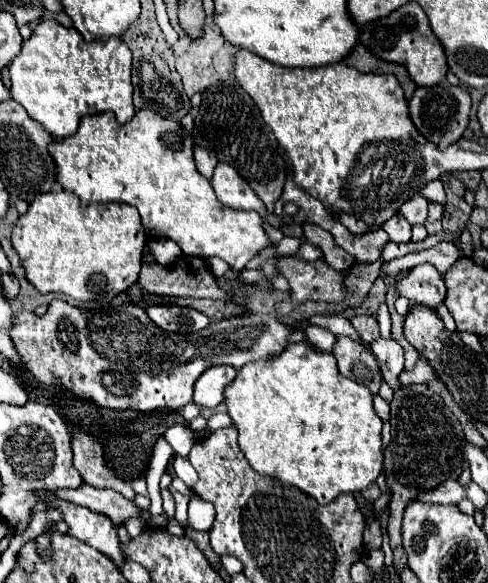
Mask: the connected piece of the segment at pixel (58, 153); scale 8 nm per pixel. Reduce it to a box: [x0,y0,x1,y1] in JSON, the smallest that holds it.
[49,109,271,271]

